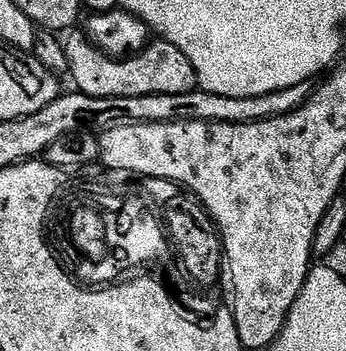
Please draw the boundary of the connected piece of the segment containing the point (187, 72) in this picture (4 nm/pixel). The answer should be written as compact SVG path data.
M76 33L67 35L68 42L66 38L63 47L68 58L67 73L72 74L75 89L85 98L141 98L155 94L190 94L197 89L196 73L190 60L186 60L174 44L156 40L132 58L110 58L96 49L83 33Z

